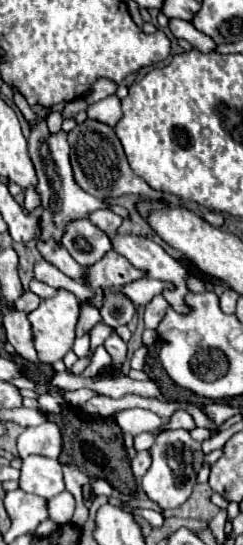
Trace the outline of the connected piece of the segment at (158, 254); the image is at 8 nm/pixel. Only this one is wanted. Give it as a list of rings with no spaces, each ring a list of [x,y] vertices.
[[[113,235],[111,237],[111,243],[113,243],[113,249],[117,253],[121,253],[133,267],[145,271],[145,277],[151,277],[151,279],[159,279],[159,281],[165,281],[165,283],[171,283],[173,287],[167,287],[163,289],[163,297],[169,301],[169,305],[179,313],[179,315],[187,315],[191,313],[191,307],[185,303],[185,295],[189,293],[189,279],[193,277],[179,261],[175,261],[173,257],[169,257],[157,243],[145,239],[145,237],[135,237],[135,235]]]

